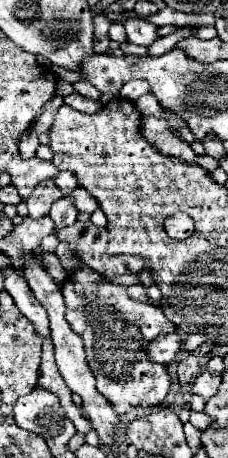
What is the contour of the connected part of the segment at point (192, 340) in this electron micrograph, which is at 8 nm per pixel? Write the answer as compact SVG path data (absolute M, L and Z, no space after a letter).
M201 333L190 334L184 341L183 350L191 352L195 351L197 347L205 343L208 339L208 336Z

